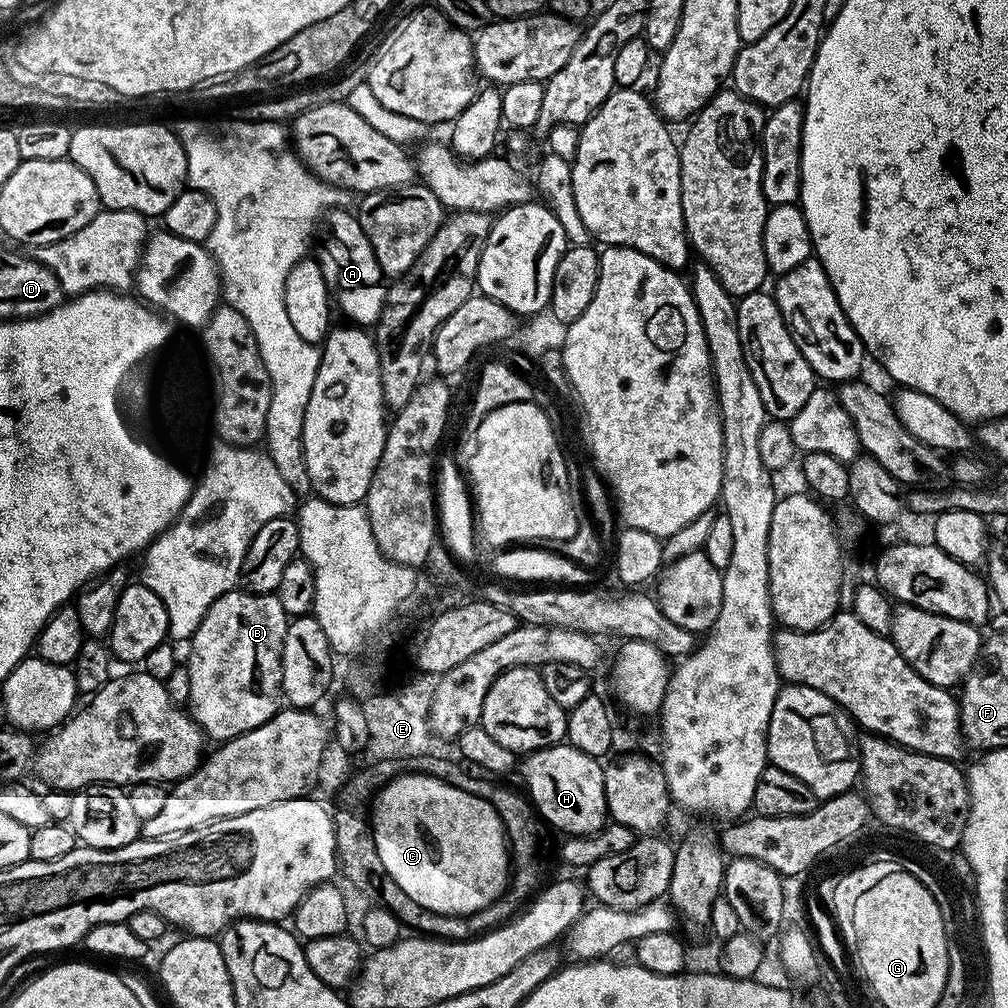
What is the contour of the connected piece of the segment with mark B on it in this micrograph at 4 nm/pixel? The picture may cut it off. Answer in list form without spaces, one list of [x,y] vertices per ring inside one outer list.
[[[233,590],[215,600],[206,618],[190,641],[186,667],[190,674],[190,715],[199,724],[209,741],[223,742],[246,734],[271,720],[282,707],[280,690],[280,659],[284,649],[290,617],[282,610],[275,594],[257,594],[247,590]]]

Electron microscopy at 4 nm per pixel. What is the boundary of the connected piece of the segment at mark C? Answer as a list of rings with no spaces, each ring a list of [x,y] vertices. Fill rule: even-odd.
[[[419,774],[398,776],[394,780],[389,780],[380,789],[375,800],[376,809],[373,812],[371,809],[370,823],[372,826],[372,837],[378,846],[378,858],[382,858],[384,876],[396,882],[418,906],[424,907],[426,911],[437,912],[440,915],[470,916],[490,906],[503,895],[510,879],[510,847],[508,838],[505,835],[504,824],[490,800],[483,800],[474,794],[466,794],[466,790],[458,790],[433,776],[421,776]]]

